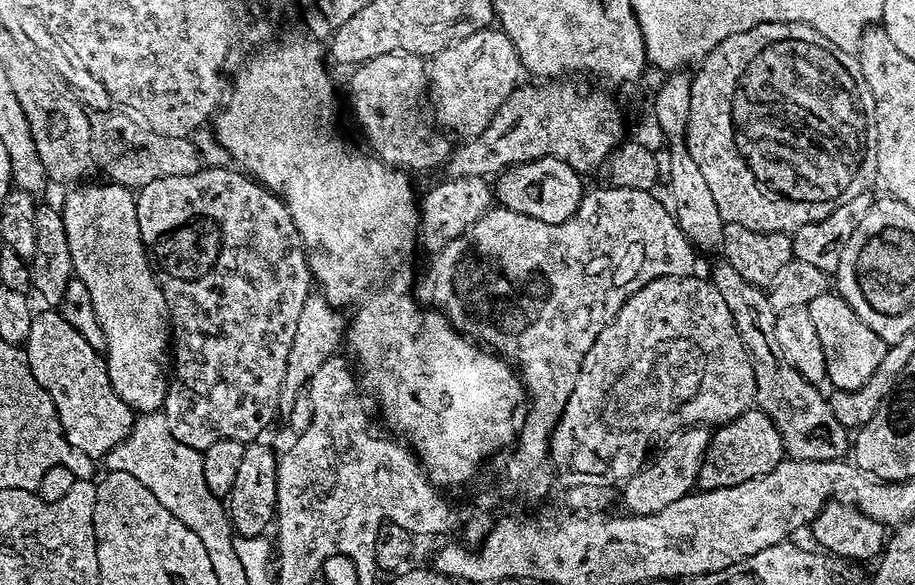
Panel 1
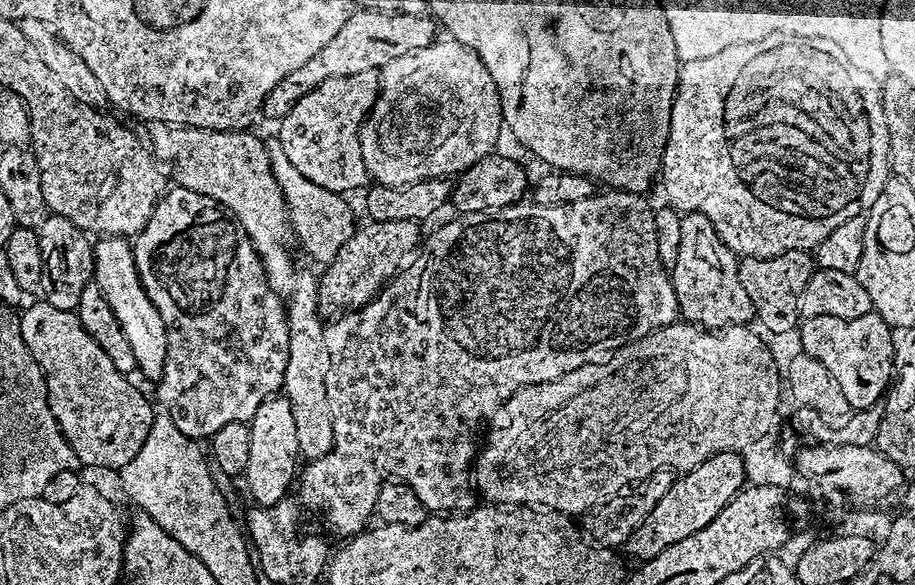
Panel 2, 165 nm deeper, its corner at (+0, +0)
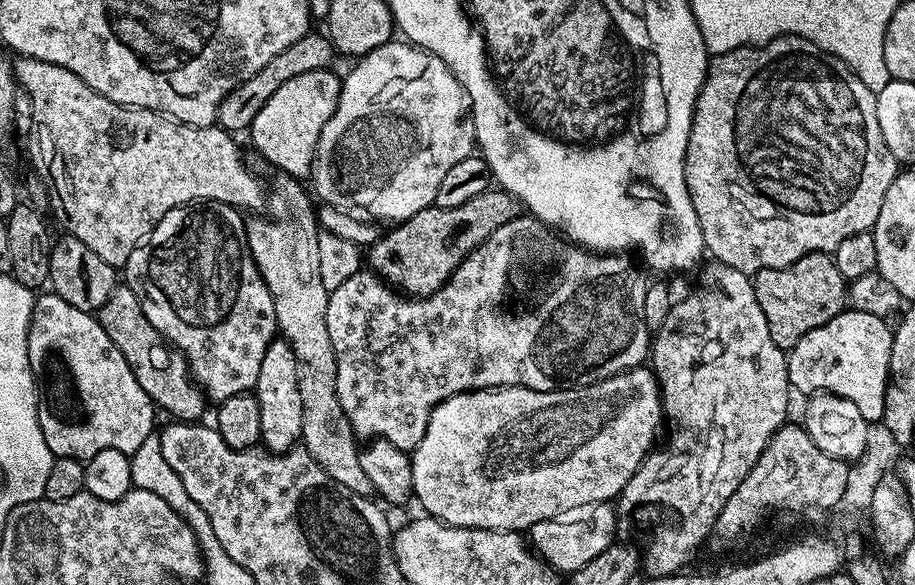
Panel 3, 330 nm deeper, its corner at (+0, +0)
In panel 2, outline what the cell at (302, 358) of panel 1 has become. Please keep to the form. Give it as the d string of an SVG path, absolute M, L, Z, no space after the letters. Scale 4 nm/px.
M408 219L372 220L366 226L361 225L319 275L317 284L321 309L328 310L332 304L338 310L351 310L368 304L398 273L404 256L417 249L420 238L414 235L414 228L415 221Z

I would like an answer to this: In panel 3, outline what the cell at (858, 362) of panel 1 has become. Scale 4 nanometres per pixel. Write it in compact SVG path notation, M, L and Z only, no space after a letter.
M855 310L839 312L818 330L807 332L787 353L789 385L803 394L833 392L854 402L864 419L883 421L893 334L888 324L883 316Z

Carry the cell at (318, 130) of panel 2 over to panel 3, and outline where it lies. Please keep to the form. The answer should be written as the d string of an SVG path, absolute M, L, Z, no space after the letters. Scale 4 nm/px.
M331 67L315 68L290 78L290 82L278 86L277 92L270 94L266 106L254 114L250 129L252 144L258 155L277 168L277 173L293 178L311 177L322 126L330 122L330 114L334 114L340 97L342 80L332 71Z

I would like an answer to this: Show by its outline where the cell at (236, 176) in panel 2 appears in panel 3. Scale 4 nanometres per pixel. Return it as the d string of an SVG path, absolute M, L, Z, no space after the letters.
M277 175L276 180L276 204L280 207L280 213L276 220L263 220L263 215L256 214L247 221L248 248L252 252L254 262L270 290L270 298L274 302L274 314L279 335L288 341L293 348L294 358L297 359L298 390L302 398L302 446L346 490L350 490L359 496L371 497L373 488L369 478L366 478L359 462L361 449L356 446L358 437L352 431L350 422L342 410L342 402L338 402L338 390L336 389L336 351L330 342L330 330L326 330L326 306L328 305L329 290L322 286L322 275L319 269L318 240L321 229L318 227L318 216L314 211L314 200L306 191L299 179Z

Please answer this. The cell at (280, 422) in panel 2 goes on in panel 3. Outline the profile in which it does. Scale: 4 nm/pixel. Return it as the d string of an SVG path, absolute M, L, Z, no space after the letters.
M274 338L267 347L258 372L258 382L254 389L258 406L262 409L263 447L270 452L289 452L302 440L302 398L298 390L297 359L293 348L283 338Z

